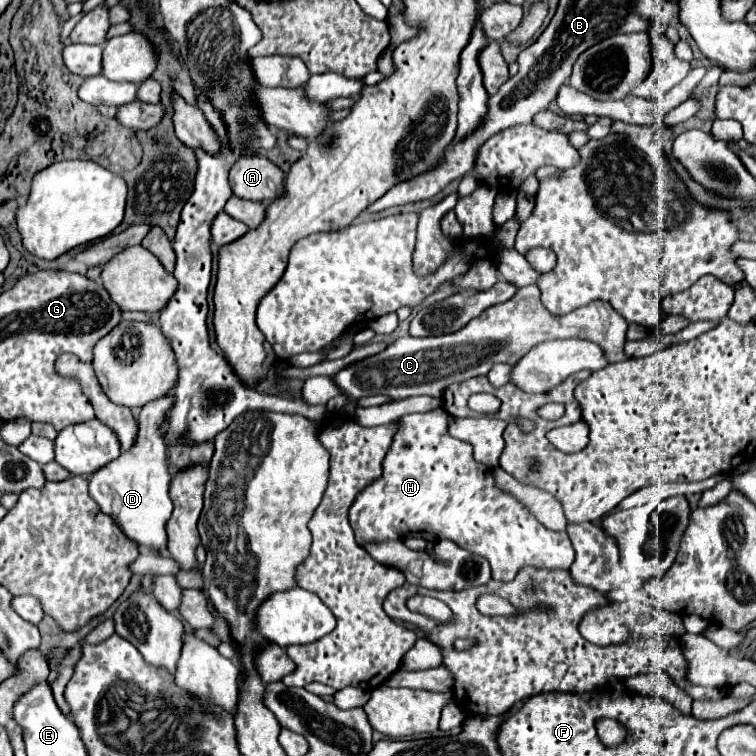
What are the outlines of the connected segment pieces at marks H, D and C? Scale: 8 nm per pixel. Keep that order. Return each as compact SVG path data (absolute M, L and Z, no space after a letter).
M436 408L436 410L430 410L430 412L424 412L424 414L406 414L402 418L398 418L398 430L394 434L394 440L382 460L382 476L374 482L370 482L366 488L360 490L360 494L356 496L354 504L350 506L350 524L352 528L356 530L356 540L360 542L360 546L364 542L370 542L370 540L406 540L406 538L414 538L414 536L420 536L424 540L452 540L456 542L460 548L468 550L468 552L474 552L474 554L480 554L484 556L490 566L492 566L492 578L496 580L502 580L502 582L510 582L514 580L516 572L522 568L522 566L536 566L536 568L562 568L562 570L568 570L574 562L574 550L572 550L572 544L568 540L568 534L566 532L554 532L554 530L548 530L546 526L542 526L530 512L528 508L518 502L512 494L500 490L494 482L494 472L492 468L484 466L484 464L476 464L476 460L472 458L472 446L468 446L466 442L460 442L458 438L452 438L448 434L448 414L442 410L442 408Z
M172 394L168 398L158 398L142 408L140 422L140 438L136 440L134 450L122 452L114 462L94 472L90 478L88 490L92 498L98 502L100 510L120 526L120 530L140 548L148 548L154 554L162 554L168 548L166 522L172 514L172 500L168 496L168 486L172 474L166 462L166 442L164 442L164 422L168 418L168 410L172 408Z
M530 284L518 288L518 292L502 304L490 306L478 318L468 322L462 330L444 336L414 338L404 336L390 344L384 352L370 356L362 362L356 362L334 376L334 382L344 390L352 400L360 396L384 394L392 400L408 396L442 396L452 382L462 382L474 376L484 376L494 364L516 364L524 354L530 352L540 342L556 338L584 338L600 348L604 348L610 362L624 360L624 342L626 342L628 322L608 308L608 302L594 302L592 306L582 306L570 314L554 316L540 302L538 286Z

